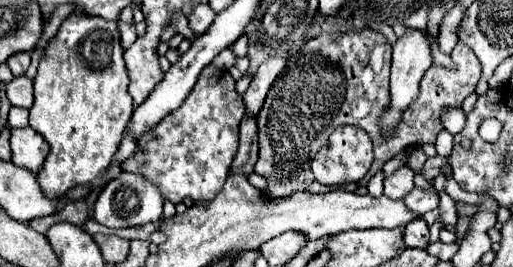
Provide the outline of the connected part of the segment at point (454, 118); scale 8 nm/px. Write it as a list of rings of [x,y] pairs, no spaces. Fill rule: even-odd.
[[[447,110],[443,114],[443,126],[445,130],[449,130],[451,134],[457,134],[463,130],[465,126],[465,114],[461,110]]]

